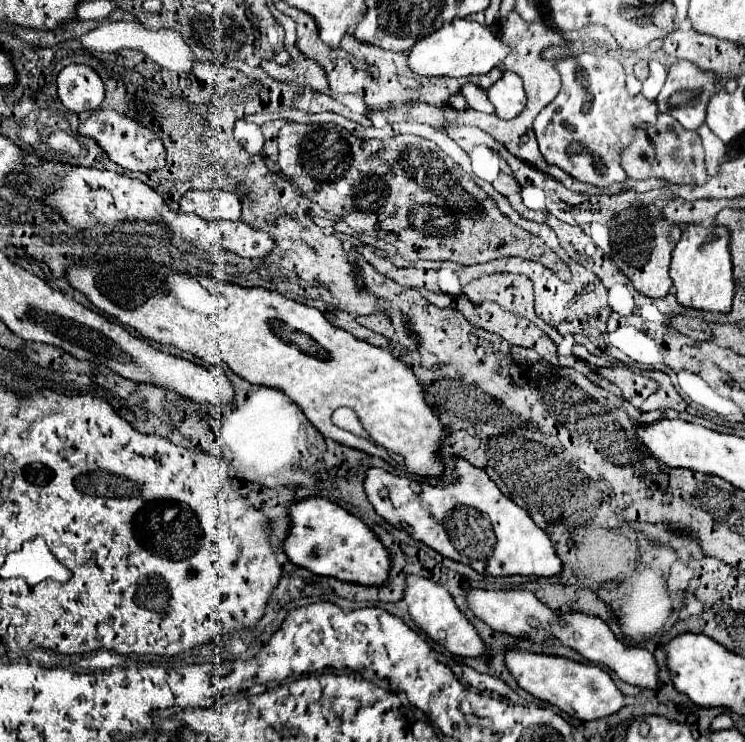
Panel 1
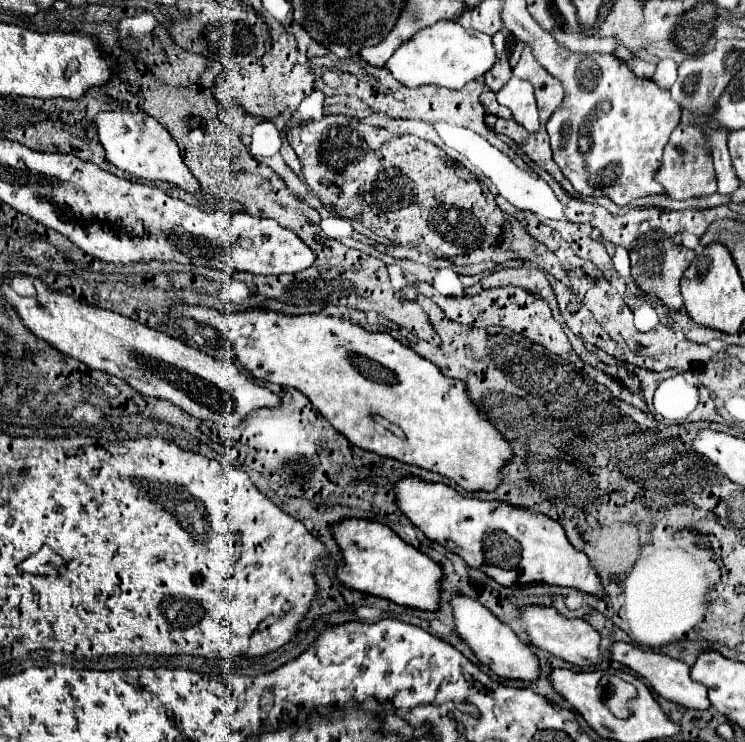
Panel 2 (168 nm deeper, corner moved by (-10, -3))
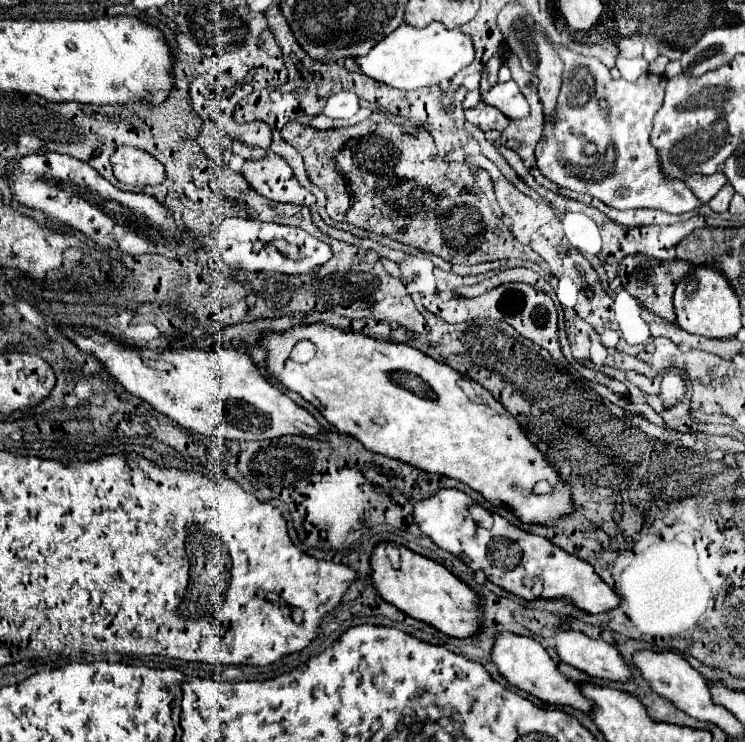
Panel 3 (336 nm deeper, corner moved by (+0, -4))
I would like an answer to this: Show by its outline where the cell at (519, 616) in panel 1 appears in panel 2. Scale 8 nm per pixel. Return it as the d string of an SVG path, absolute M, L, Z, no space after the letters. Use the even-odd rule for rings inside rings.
M530 605L530 607L522 609L522 623L524 623L524 627L530 635L530 643L534 647L550 651L552 655L556 655L576 667L592 667L592 665L600 665L604 661L604 655L600 651L600 633L592 625L588 625L584 619L566 619L554 607Z

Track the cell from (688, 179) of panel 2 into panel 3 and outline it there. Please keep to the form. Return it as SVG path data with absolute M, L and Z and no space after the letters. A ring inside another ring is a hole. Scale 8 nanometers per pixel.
M716 172L714 176L688 176L684 180L684 184L694 192L694 196L698 196L698 200L702 202L710 202L712 196L716 196L716 192L726 184L726 176L722 172Z

